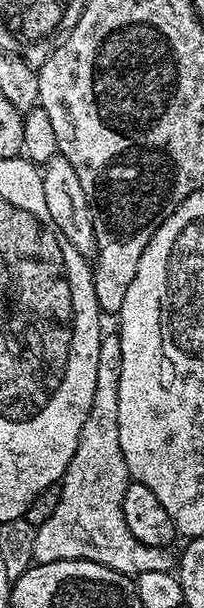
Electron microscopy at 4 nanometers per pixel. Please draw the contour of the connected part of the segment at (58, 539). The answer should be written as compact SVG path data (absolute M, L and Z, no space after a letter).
M106 332L99 343L99 371L95 378L95 399L87 411L87 423L79 431L75 455L60 482L61 498L51 519L37 527L34 562L90 561L111 567L126 575L141 572L167 572L174 568L175 557L168 548L147 547L139 543L123 519L123 495L130 483L129 468L119 447L119 371L121 338Z

